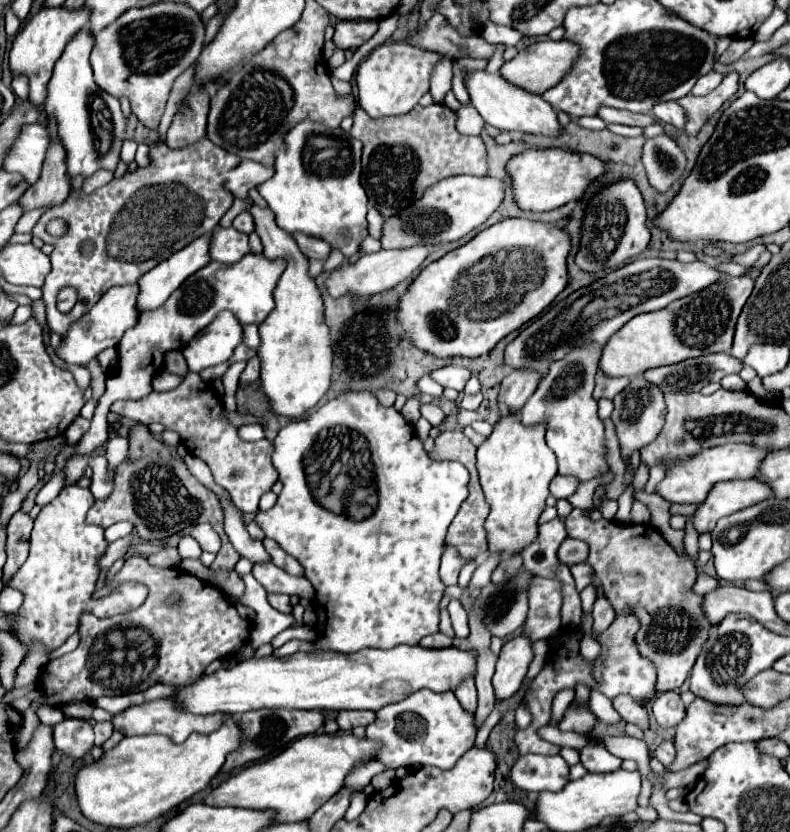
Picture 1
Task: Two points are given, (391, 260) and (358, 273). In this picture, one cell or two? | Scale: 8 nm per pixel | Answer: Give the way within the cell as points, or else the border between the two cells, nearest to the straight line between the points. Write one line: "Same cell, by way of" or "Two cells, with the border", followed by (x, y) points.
Same cell, by way of (374, 268)

